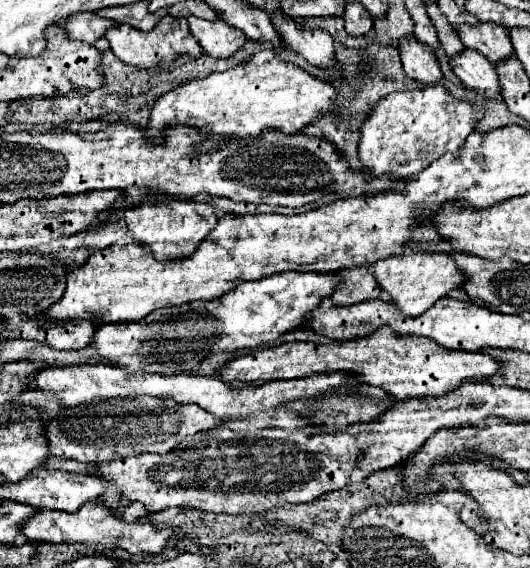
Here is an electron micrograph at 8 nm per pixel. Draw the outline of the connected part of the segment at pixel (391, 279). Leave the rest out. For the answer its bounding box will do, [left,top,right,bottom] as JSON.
[373,253,463,317]

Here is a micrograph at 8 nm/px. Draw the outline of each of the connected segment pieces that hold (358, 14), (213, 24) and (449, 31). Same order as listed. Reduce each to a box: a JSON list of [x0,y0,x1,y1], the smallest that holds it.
[[343,3,373,37],[189,17,247,59],[427,5,465,59]]

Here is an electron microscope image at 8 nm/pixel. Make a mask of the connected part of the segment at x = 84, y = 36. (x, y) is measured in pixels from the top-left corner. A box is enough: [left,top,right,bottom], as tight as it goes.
[65,13,117,45]

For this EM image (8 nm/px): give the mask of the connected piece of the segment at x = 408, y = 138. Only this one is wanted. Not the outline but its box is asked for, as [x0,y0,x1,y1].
[357,85,481,179]

